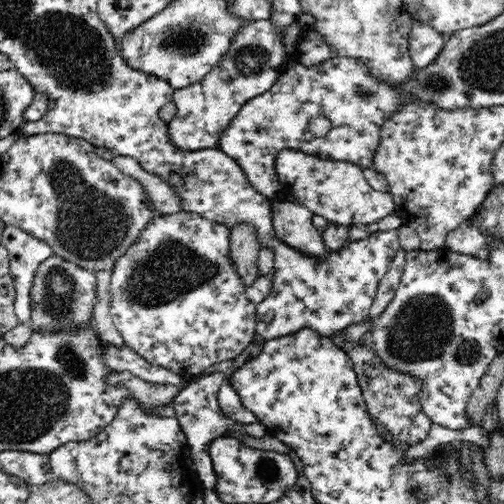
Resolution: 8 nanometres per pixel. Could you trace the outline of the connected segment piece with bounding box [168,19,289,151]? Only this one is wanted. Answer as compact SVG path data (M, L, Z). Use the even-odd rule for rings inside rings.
M270 19L255 20L244 25L244 28L233 36L228 52L206 76L186 88L175 89L172 102L176 105L176 114L174 119L168 123L170 139L174 141L176 147L185 151L218 147L218 140L220 140L222 132L240 112L242 106L251 98L270 90L288 65L282 44L282 34L274 28Z

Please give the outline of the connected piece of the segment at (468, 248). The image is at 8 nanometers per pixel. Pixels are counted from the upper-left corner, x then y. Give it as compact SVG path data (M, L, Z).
M462 221L458 228L446 235L444 246L452 252L486 260L492 258L492 250L487 248L487 241L488 238L476 227L474 221Z

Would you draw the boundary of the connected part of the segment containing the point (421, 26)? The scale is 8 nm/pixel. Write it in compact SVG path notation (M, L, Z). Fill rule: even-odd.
M414 19L412 30L408 34L408 52L414 66L417 68L430 66L438 58L438 52L442 52L444 42L445 37L429 24Z

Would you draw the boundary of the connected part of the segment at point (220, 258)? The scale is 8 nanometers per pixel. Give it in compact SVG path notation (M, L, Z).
M184 210L177 213L156 215L149 220L149 223L141 230L141 235L133 242L126 252L116 259L111 270L111 283L109 292L110 314L118 333L122 336L123 345L130 348L150 365L166 368L182 379L196 378L220 362L236 359L251 343L254 342L256 329L256 305L248 300L246 296L247 287L238 276L235 266L229 256L229 238L231 229L225 224L208 220L195 212Z

